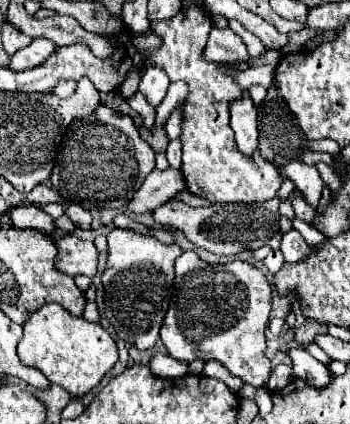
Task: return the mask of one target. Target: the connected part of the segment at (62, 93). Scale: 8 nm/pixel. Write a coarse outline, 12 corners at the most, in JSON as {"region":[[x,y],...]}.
{"region":[[73,79],[59,81],[57,87],[53,87],[51,93],[67,99],[75,93]]}

